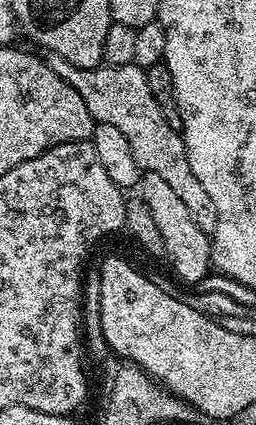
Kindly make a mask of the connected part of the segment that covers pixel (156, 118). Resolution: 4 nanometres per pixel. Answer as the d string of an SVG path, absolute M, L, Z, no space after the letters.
M54 54L50 56L49 62L53 73L57 73L73 89L77 89L77 93L81 93L81 101L85 101L96 123L114 125L129 140L129 149L133 149L133 157L140 172L157 173L157 177L162 177L172 187L173 193L181 197L185 209L193 213L193 221L199 228L207 235L214 235L217 229L217 209L213 209L213 200L209 198L209 193L205 193L201 181L193 177L182 134L175 131L169 121L165 121L161 105L157 105L149 89L146 70L136 67L134 63L124 67L100 65L93 69L81 69Z

